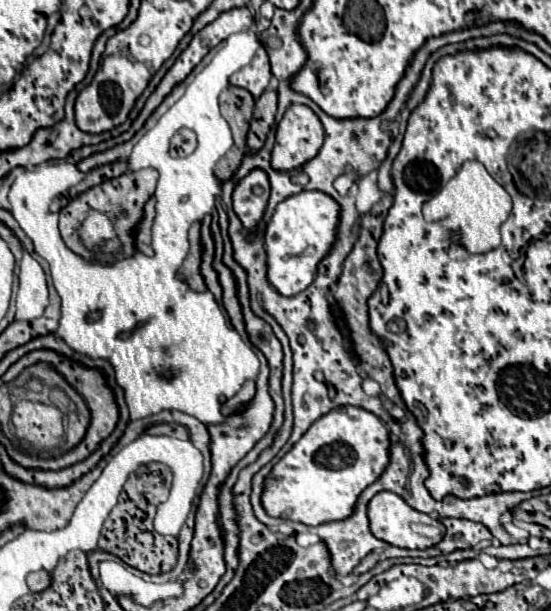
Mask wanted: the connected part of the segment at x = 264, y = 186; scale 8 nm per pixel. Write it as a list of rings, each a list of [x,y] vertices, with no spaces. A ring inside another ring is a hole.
[[[262,170],[250,172],[234,188],[234,194],[232,194],[234,212],[240,218],[240,222],[244,224],[246,232],[252,236],[256,234],[256,226],[264,216],[268,196],[270,196],[270,184],[268,184],[266,174],[262,174]]]

